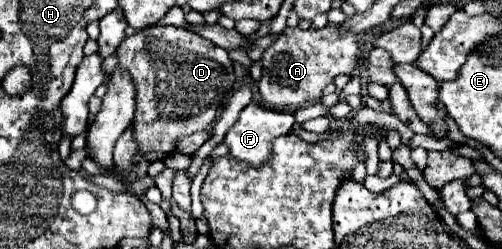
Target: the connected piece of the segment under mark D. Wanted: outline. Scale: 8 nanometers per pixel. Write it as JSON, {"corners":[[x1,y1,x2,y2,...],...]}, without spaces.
{"corners":[[177,26,143,28,137,34,127,36,115,54,117,54,119,66,131,74,133,86,137,90,137,98,135,98,137,110,135,110,131,128,133,128,133,138,139,144,137,154,141,156,151,152,173,154,177,150,179,138,191,136,197,130,207,130,217,120,235,84,233,60,229,58,227,50,215,46,209,40,203,40,203,36,193,34,187,28,177,28]]}

